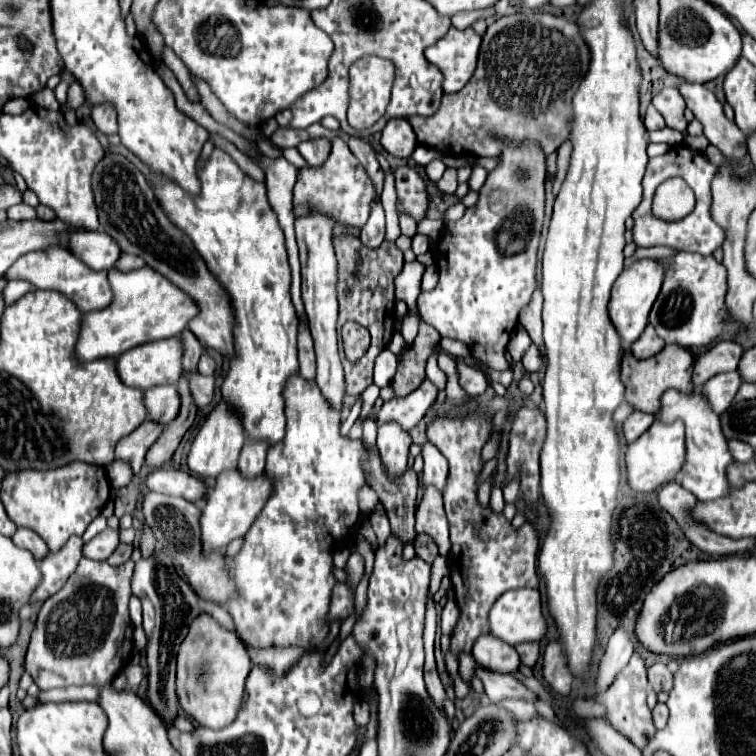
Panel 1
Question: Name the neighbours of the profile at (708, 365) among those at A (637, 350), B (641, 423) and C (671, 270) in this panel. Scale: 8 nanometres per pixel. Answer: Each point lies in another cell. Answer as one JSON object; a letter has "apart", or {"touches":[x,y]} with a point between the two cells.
{"A":"apart","B":"apart","C":{"touches":[713,343]}}

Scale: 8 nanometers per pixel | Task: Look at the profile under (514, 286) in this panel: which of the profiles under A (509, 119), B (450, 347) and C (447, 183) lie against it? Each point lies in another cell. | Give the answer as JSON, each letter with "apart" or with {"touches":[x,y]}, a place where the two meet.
{"A":{"touches":[524,142]},"B":{"touches":[458,340]},"C":"apart"}

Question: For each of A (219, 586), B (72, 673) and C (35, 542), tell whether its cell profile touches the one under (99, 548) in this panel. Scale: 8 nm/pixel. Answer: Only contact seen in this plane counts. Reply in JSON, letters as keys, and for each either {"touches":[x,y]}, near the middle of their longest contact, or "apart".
{"A":"apart","B":{"touches":[93,559]},"C":"apart"}

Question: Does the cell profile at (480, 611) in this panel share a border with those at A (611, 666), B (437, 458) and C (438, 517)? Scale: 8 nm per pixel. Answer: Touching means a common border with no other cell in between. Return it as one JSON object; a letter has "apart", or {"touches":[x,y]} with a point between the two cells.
{"A":"apart","B":{"touches":[447,462]},"C":{"touches":[448,523]}}

